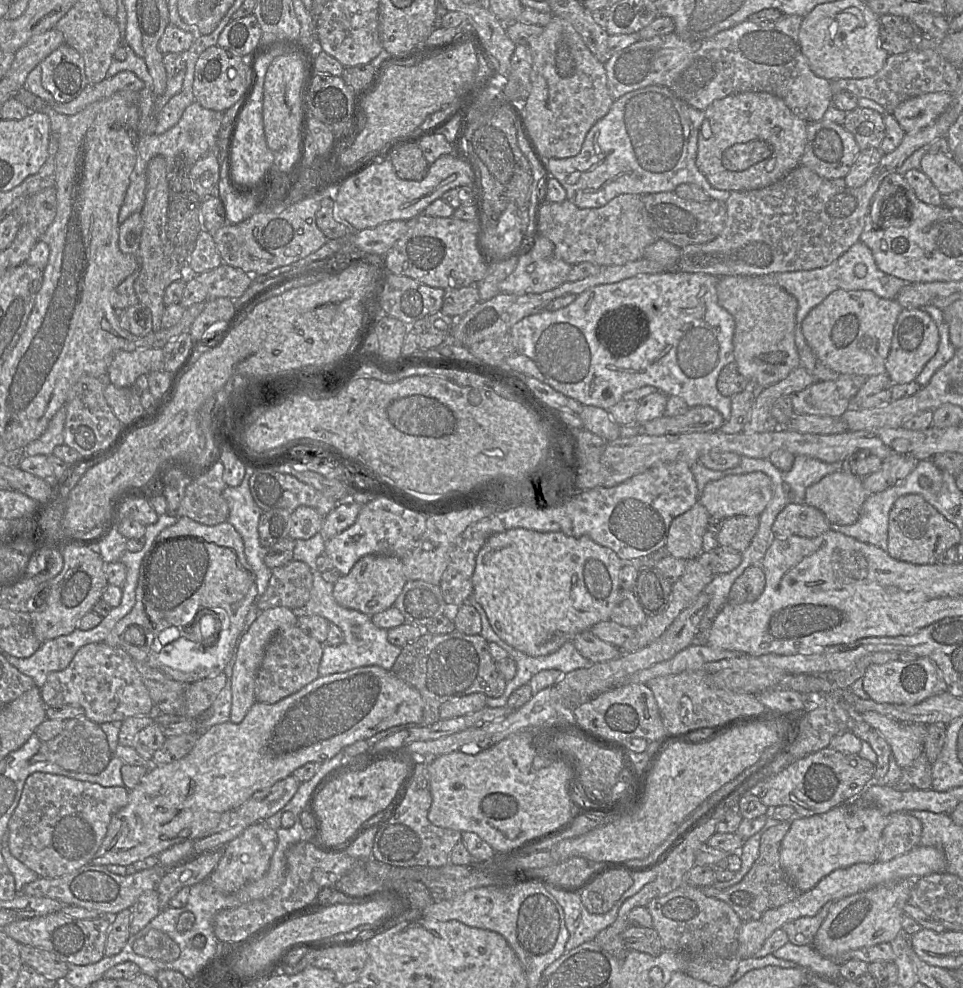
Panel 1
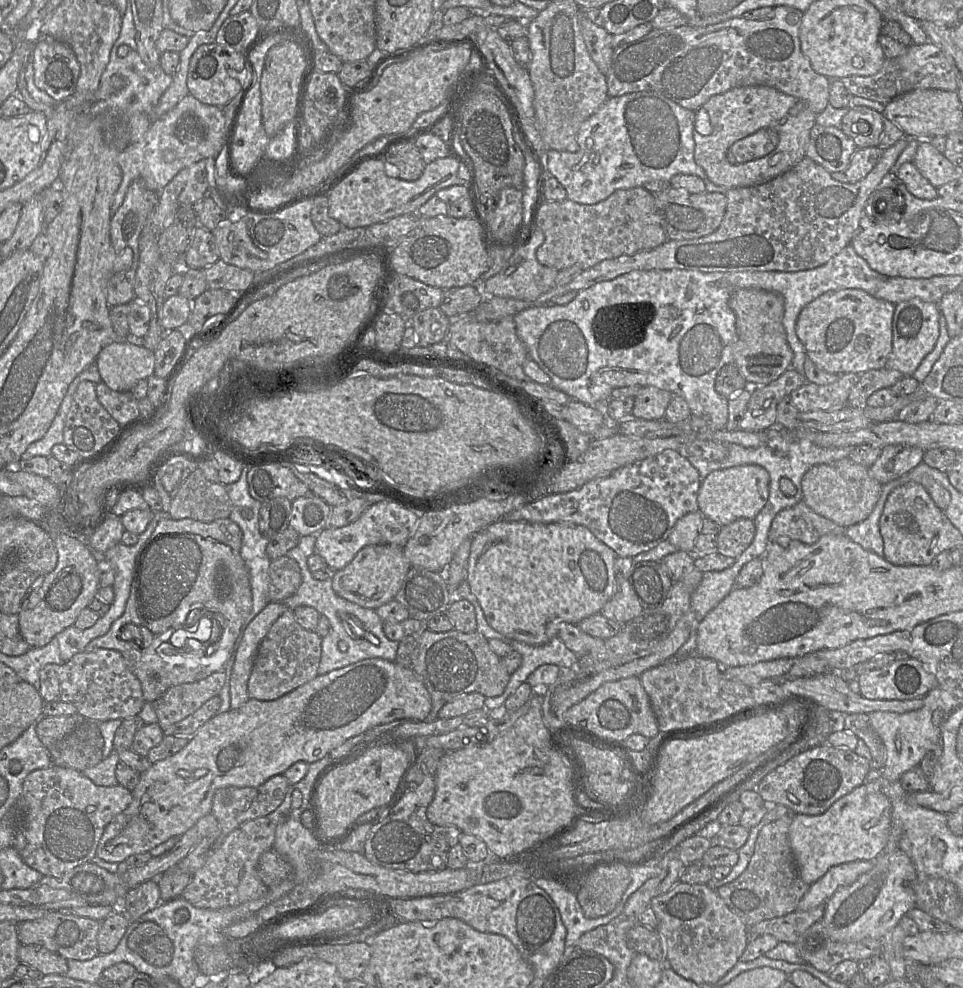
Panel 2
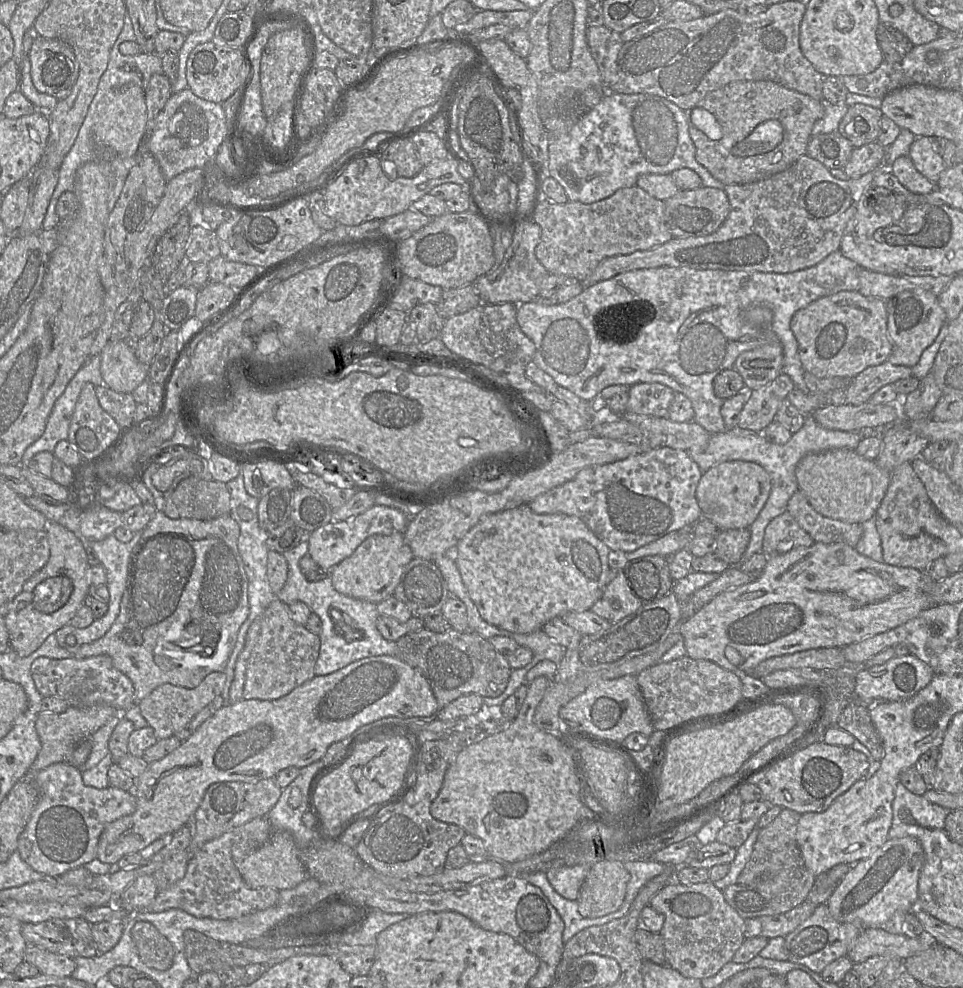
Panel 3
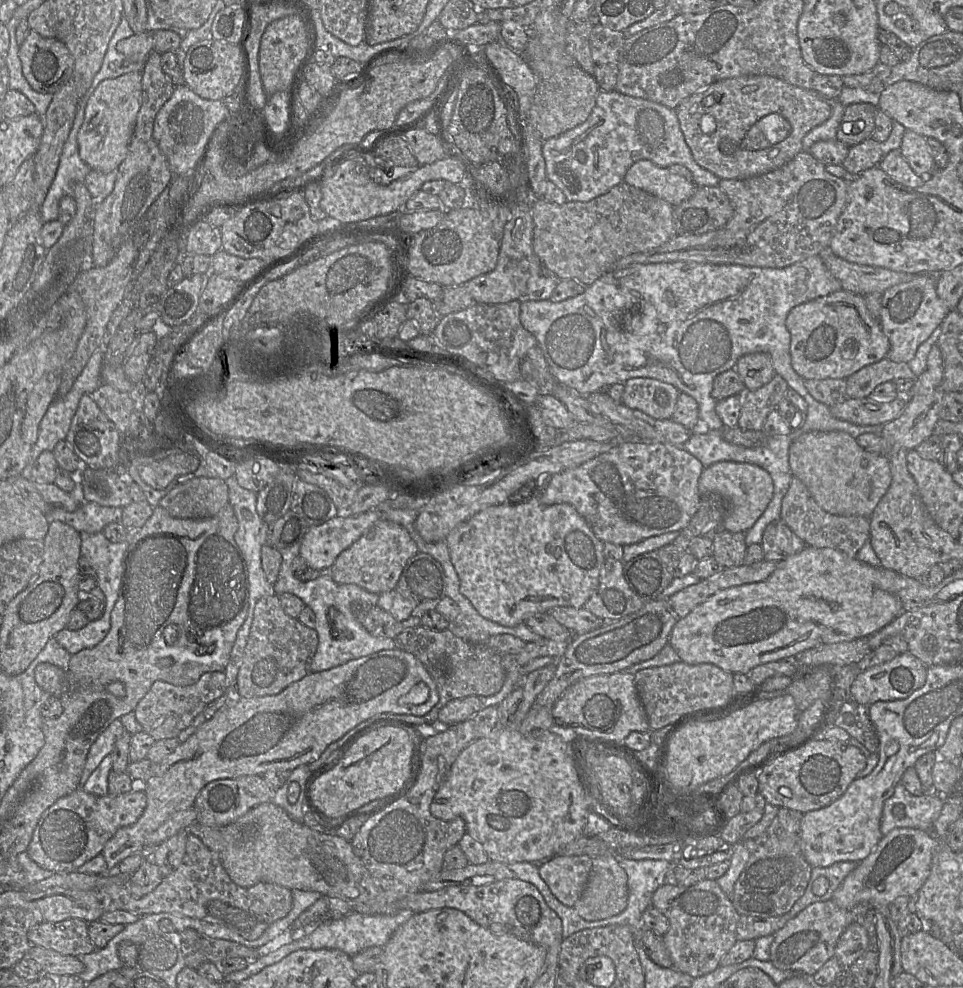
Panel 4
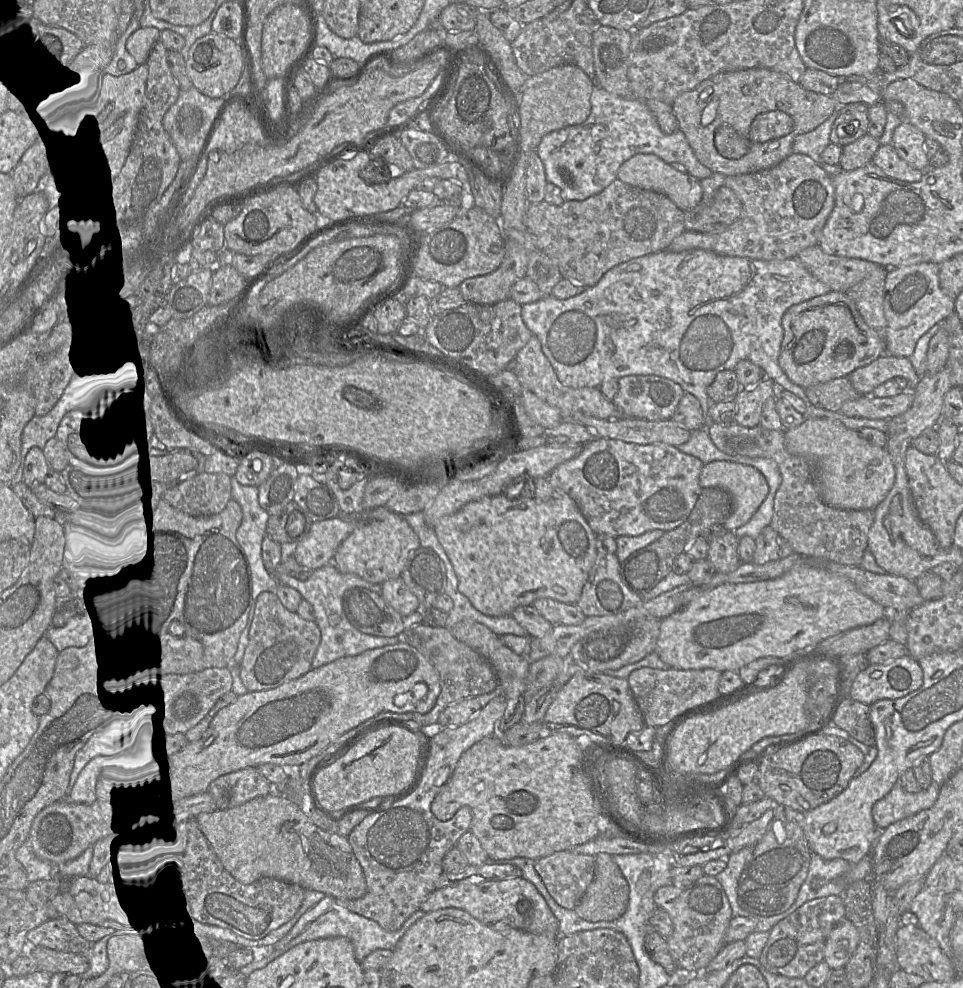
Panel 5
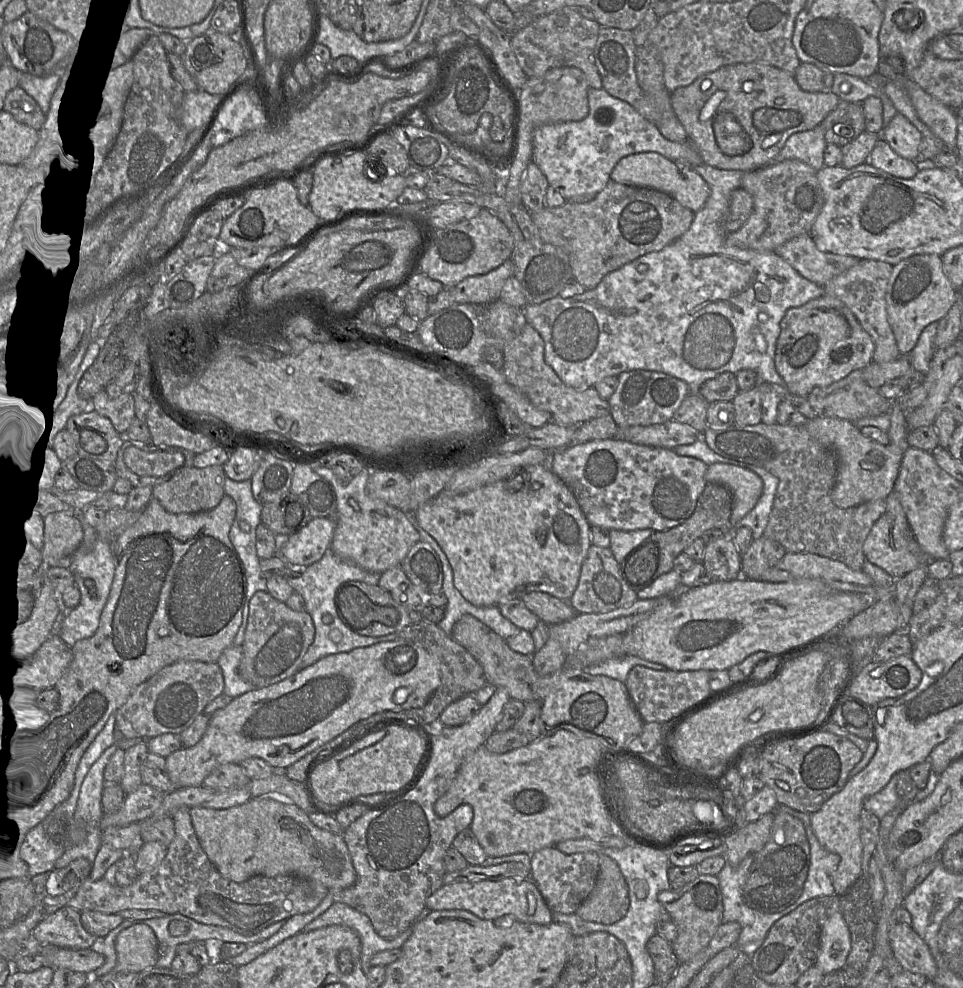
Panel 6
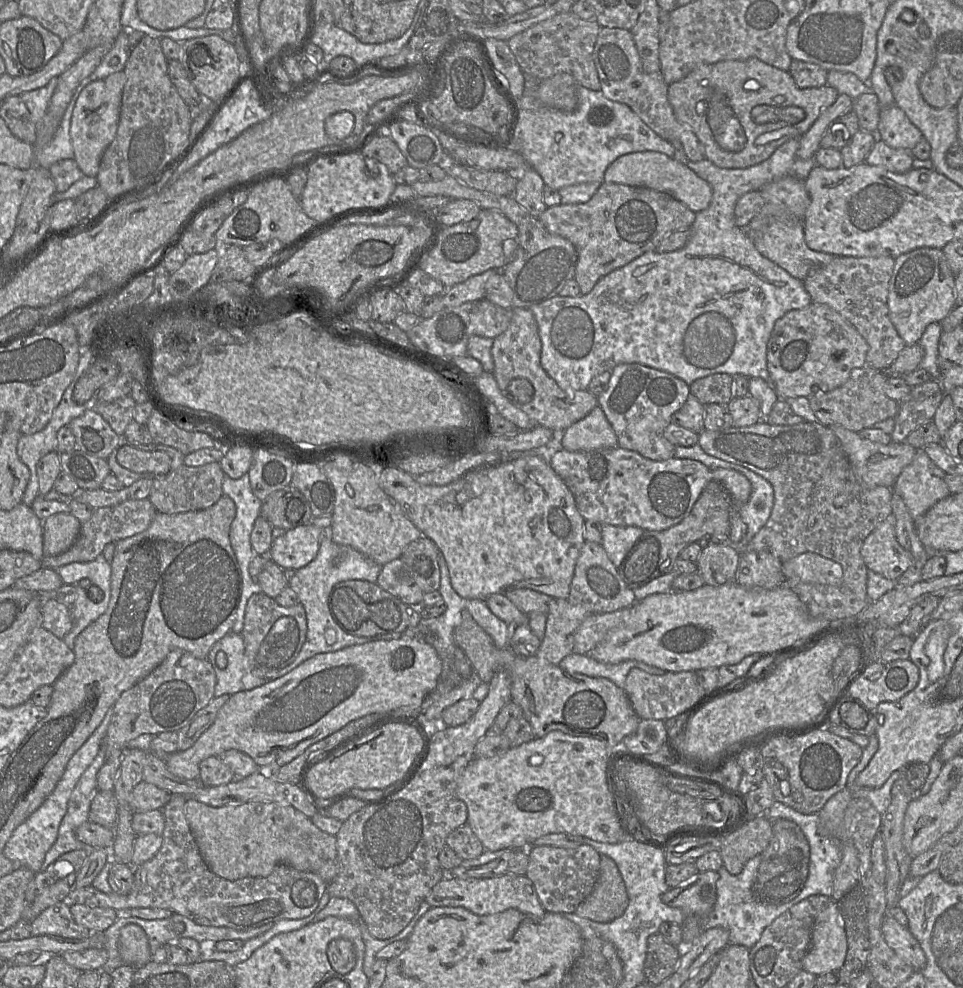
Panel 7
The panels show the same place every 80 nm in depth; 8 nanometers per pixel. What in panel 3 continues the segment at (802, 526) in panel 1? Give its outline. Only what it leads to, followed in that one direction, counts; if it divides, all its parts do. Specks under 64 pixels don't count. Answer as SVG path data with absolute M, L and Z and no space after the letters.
M787 511L772 519L767 525L762 552L767 556L785 553L794 547L809 547L815 542Z

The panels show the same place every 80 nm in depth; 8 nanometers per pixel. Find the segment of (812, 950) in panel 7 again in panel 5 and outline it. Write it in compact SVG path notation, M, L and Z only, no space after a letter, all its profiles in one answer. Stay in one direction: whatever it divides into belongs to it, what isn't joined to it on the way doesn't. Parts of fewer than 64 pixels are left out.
M846 917L841 919L830 932L824 949L823 961L831 969L844 968L859 943L859 932Z

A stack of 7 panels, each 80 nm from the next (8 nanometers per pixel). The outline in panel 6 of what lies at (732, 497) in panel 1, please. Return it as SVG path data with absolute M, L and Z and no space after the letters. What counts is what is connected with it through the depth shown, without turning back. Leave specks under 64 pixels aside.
M726 463L709 464L705 480L707 483L720 483L733 495L733 508L730 516L732 526L750 512L763 492L763 481L754 472Z

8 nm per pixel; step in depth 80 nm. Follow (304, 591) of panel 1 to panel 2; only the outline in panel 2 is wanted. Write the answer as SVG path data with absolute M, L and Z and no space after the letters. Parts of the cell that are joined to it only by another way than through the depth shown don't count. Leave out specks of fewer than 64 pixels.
M287 556L271 560L269 566L269 602L283 602L296 593L302 583L298 563Z

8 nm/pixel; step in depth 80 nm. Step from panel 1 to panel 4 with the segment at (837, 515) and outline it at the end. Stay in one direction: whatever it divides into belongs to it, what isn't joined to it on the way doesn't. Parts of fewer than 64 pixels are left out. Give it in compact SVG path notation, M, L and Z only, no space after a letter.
M844 431L800 434L789 448L789 464L793 476L805 484L816 503L833 515L870 518L892 481L889 459L865 451Z

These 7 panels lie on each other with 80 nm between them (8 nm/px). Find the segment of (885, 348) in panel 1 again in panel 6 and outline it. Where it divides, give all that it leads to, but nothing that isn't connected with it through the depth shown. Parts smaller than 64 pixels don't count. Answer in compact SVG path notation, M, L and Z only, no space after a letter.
M822 295L807 303L789 308L780 322L774 363L786 383L788 393L805 396L815 388L828 386L854 370L862 370L872 362L875 349L871 336L862 328L852 311L838 298Z

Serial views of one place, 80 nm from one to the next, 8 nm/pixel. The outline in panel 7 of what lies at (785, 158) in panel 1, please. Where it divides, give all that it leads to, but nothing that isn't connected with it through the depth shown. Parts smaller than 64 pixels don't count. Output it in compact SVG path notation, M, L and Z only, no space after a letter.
M748 58L746 60L724 60L712 64L700 64L683 79L669 84L667 94L674 115L679 122L688 127L695 134L704 149L705 158L720 168L728 169L748 168L765 161L779 146L792 138L799 138L806 133L819 115L831 106L839 95L838 91L829 85L799 88L788 71L778 69L757 58Z

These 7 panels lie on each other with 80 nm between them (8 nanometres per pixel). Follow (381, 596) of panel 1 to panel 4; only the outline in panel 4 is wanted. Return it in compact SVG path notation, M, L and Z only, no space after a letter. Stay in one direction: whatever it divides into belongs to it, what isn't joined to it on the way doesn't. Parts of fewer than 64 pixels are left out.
M380 519L351 546L343 550L330 568L330 576L339 584L355 584L376 594L396 588L407 561L419 552L409 532L398 523Z

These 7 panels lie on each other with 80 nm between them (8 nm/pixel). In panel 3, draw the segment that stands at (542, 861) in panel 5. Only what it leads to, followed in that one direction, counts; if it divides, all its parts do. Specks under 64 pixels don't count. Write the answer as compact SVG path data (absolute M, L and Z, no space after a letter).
M585 863L551 868L546 872L546 877L563 898L576 901L591 866Z

